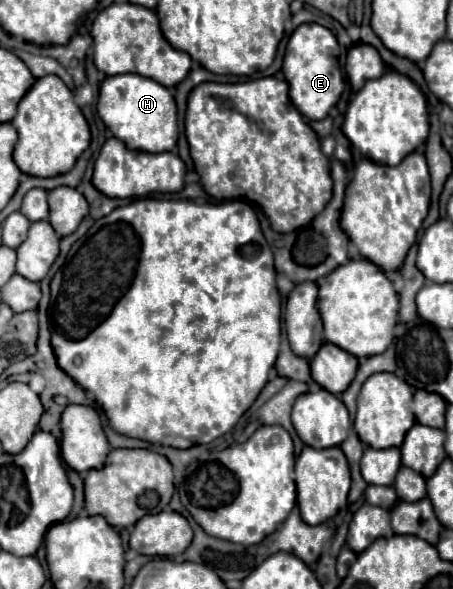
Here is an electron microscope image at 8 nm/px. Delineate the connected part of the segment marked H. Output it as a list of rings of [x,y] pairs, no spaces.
[[[135,73],[113,75],[101,83],[97,113],[111,133],[129,149],[149,153],[173,151],[177,145],[177,105],[169,89],[161,83]]]

